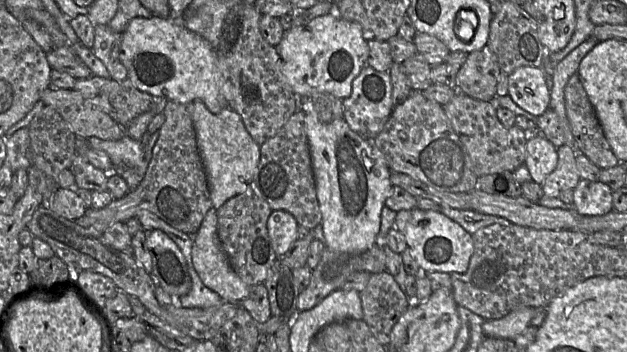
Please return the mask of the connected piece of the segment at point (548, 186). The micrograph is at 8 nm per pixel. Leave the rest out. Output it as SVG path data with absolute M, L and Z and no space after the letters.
M563 144L557 148L557 154L557 166L542 184L544 195L552 198L559 198L566 190L574 190L581 180L574 151Z

